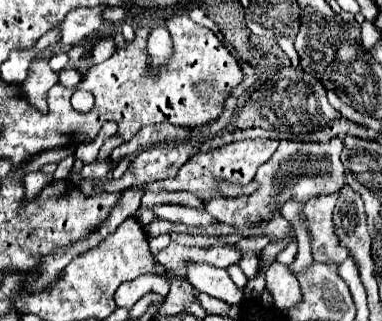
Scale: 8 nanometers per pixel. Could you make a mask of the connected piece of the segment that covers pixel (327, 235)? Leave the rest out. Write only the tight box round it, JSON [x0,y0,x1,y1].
[305,193,349,263]

